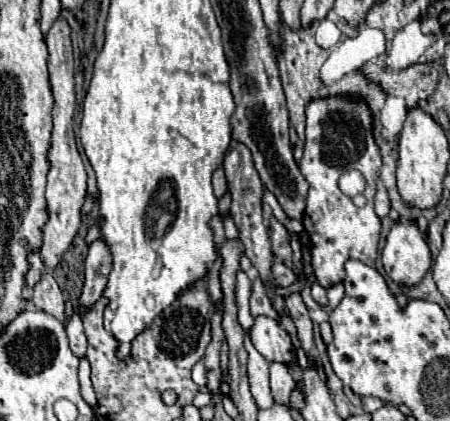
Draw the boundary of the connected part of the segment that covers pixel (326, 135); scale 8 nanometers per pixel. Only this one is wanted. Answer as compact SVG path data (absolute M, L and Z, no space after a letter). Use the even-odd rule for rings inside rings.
M352 94L328 96L306 104L306 142L300 170L306 176L310 190L302 222L310 238L314 276L322 288L330 288L344 280L344 264L348 258L364 260L366 264L374 264L378 258L380 218L374 212L374 192L382 156L378 144L374 142L372 120L374 114L366 100L354 98ZM350 168L362 172L366 178L364 196L368 202L362 208L354 206L352 200L338 188L340 174Z

